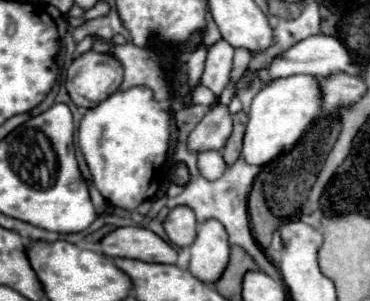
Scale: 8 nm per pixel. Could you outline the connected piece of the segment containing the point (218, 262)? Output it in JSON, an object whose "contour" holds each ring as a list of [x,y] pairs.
{"contour":[[[206,221],[198,225],[198,237],[190,247],[190,273],[202,283],[216,283],[230,259],[228,233],[220,221]]]}

